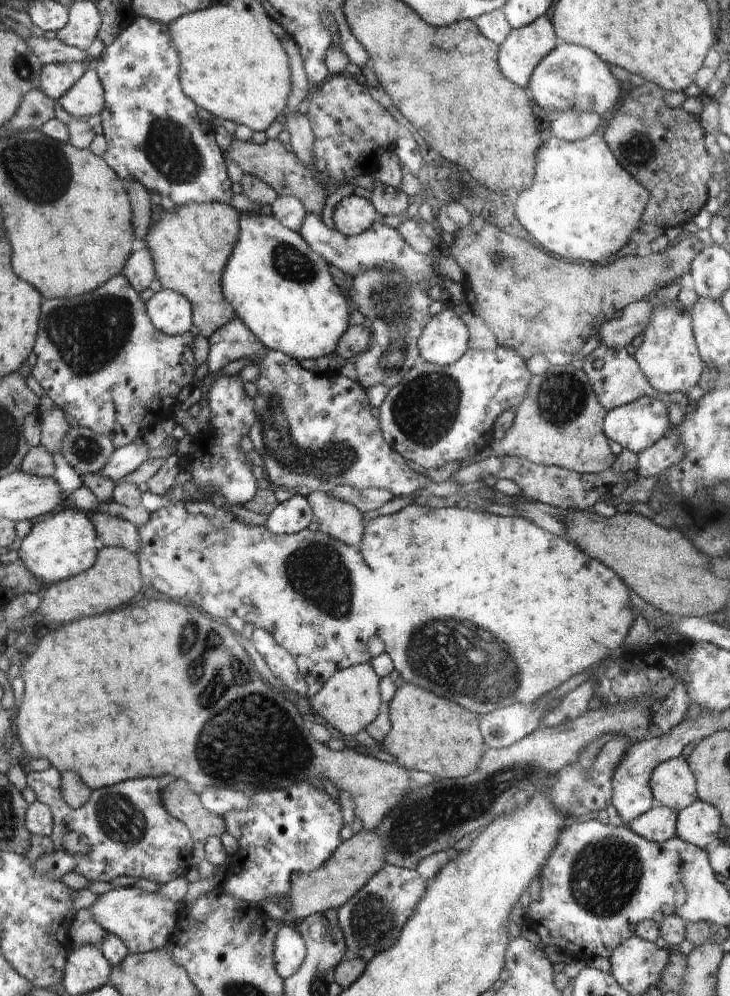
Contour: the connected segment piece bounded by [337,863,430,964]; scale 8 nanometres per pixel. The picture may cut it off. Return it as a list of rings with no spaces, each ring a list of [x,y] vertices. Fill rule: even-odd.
[[[384,863],[383,867],[338,912],[339,927],[342,929],[350,956],[360,957],[366,964],[378,953],[395,944],[402,927],[414,914],[416,905],[422,900],[429,881],[412,869]]]

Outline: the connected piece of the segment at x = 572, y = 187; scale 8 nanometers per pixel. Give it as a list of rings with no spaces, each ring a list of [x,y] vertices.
[[[592,133],[579,141],[548,140],[536,156],[536,182],[530,190],[518,194],[516,218],[528,234],[550,254],[570,260],[602,262],[618,252],[636,230],[650,193],[627,170],[624,170],[605,140]]]

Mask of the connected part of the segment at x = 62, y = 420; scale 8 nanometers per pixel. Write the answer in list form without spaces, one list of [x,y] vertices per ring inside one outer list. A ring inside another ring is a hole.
[[[58,407],[40,412],[38,419],[41,423],[41,444],[51,453],[60,453],[62,439],[71,426],[66,421],[66,413]]]

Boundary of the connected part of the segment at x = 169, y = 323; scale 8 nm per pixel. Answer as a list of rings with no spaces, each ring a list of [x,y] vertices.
[[[163,288],[155,292],[147,304],[153,323],[167,335],[194,330],[190,301],[178,291]]]

